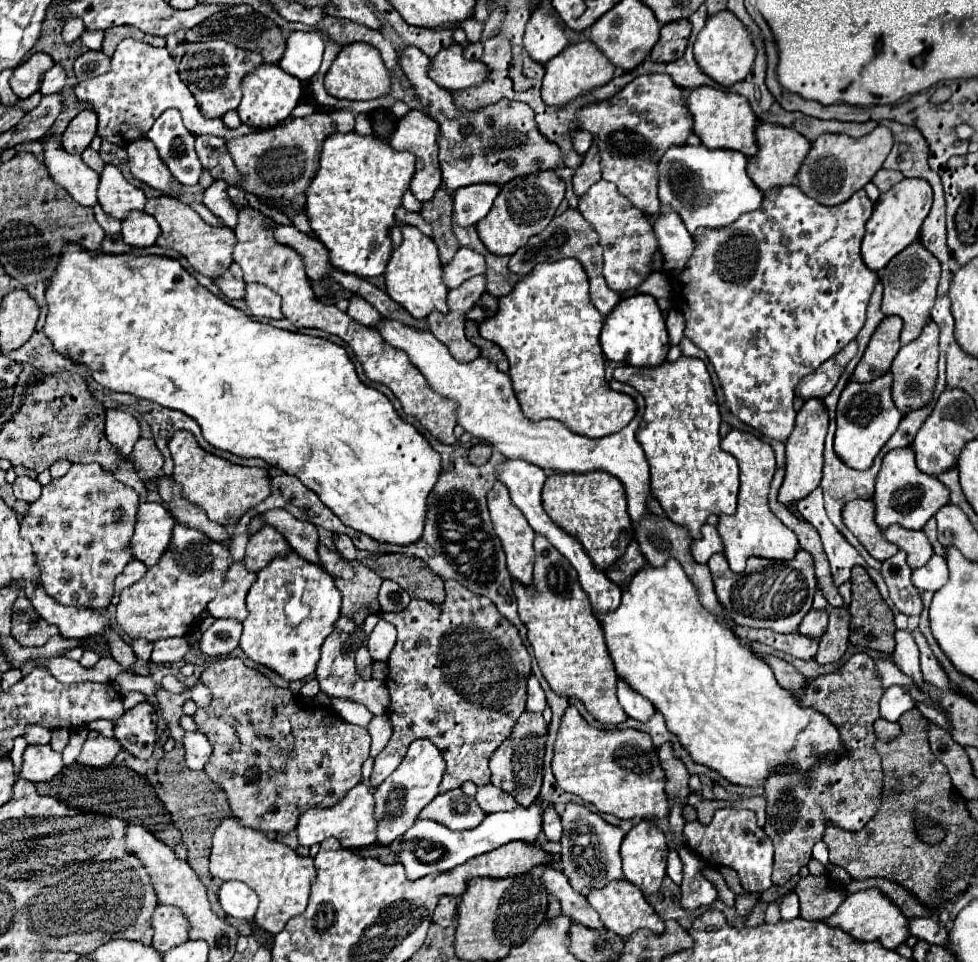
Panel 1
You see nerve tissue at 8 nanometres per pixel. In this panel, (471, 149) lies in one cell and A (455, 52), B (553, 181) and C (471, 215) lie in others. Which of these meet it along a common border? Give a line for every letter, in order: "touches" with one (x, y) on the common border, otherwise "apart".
A: touches (435, 81)
B: touches (528, 175)
C: touches (477, 183)

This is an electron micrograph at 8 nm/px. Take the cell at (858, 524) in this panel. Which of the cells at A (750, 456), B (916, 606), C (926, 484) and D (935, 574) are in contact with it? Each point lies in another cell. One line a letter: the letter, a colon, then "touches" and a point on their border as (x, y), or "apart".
A: apart
B: touches (891, 556)
C: touches (874, 516)
D: apart

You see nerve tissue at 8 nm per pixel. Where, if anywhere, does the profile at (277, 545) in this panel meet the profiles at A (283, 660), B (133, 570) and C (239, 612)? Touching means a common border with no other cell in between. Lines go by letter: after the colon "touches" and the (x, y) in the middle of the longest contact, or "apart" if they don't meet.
A: touches (272, 559)
B: apart
C: touches (247, 568)

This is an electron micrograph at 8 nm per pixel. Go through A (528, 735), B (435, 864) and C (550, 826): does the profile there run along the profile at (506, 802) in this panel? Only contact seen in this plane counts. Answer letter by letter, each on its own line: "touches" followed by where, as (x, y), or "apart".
A: touches (505, 791)
B: touches (503, 811)
C: apart

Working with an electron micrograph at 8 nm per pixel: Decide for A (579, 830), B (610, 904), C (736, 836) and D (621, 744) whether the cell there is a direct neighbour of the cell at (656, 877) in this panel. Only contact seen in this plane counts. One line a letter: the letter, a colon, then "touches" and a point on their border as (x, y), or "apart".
A: touches (621, 857)
B: touches (634, 886)
C: apart
D: touches (646, 821)

